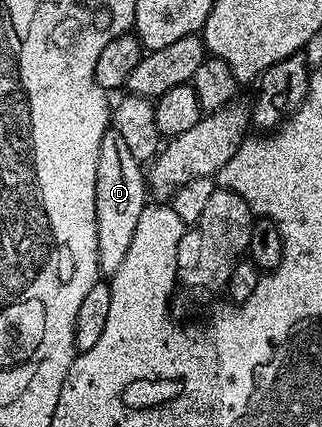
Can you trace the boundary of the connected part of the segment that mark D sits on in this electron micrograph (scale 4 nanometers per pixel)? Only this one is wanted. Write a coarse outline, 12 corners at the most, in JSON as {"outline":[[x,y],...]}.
{"outline":[[107,129],[96,163],[98,268],[113,275],[148,204],[143,162]]}

